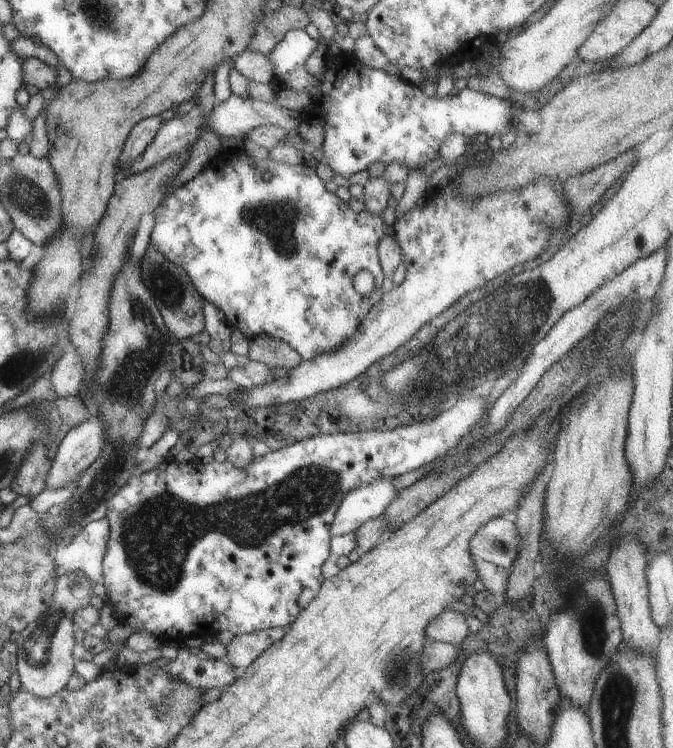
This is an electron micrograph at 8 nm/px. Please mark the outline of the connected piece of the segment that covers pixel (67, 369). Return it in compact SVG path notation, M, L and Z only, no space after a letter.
M75 349L63 353L51 369L49 380L59 397L72 397L82 390L84 364Z

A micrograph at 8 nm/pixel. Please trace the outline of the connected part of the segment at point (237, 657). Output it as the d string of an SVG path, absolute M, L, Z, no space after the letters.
M269 627L260 631L251 631L247 634L233 635L226 642L225 660L232 667L245 668L257 658L272 642L278 641L285 631L286 627Z

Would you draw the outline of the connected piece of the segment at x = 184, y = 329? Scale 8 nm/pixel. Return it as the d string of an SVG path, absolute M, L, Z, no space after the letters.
M147 245L145 257L137 259L140 266L141 282L152 296L161 321L171 336L189 339L203 330L203 304L206 300L195 290L187 273L176 264L169 262L153 245Z

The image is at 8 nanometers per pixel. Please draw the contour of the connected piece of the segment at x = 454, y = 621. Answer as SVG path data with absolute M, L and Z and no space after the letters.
M443 609L425 627L424 633L429 641L441 641L459 645L467 636L468 627L465 617L459 611Z

